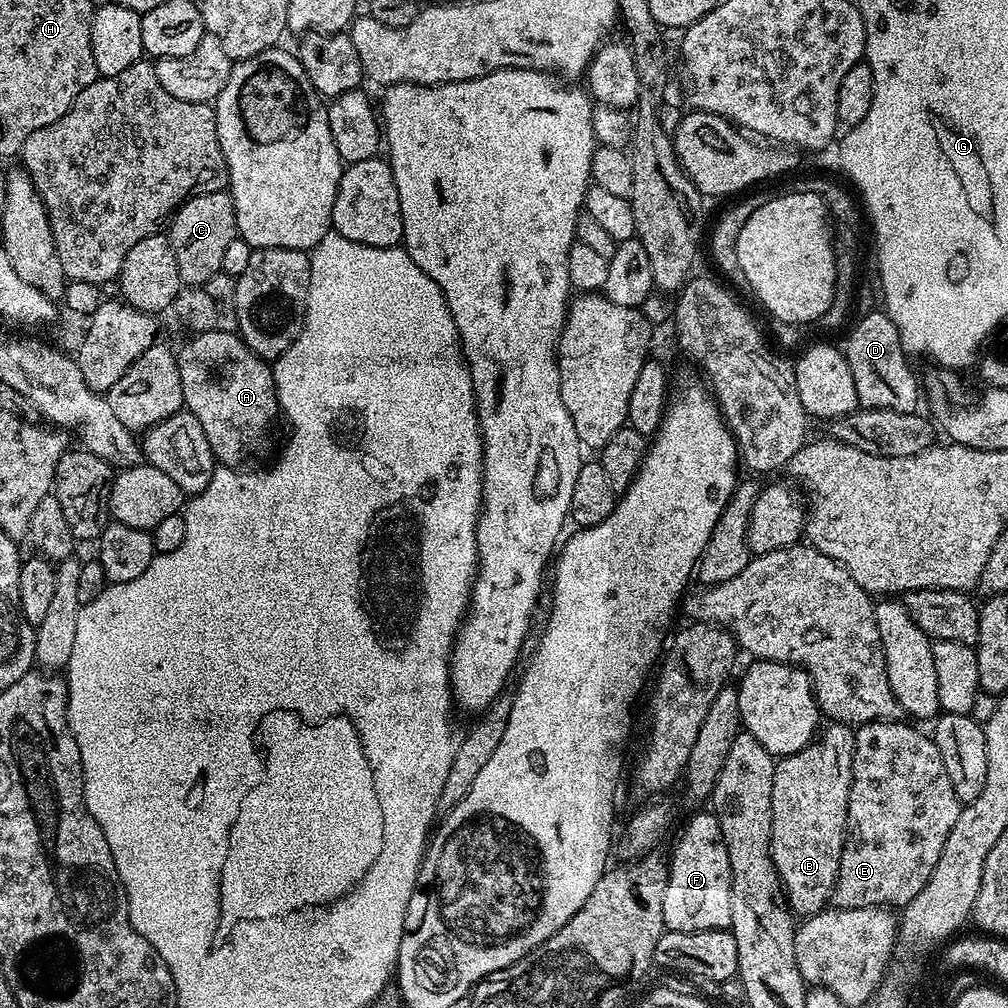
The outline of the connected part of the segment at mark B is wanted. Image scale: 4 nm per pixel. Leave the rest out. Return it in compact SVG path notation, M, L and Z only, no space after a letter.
M829 723L823 731L819 733L817 739L807 744L802 750L798 750L789 756L781 756L776 760L774 770L774 790L772 791L772 861L776 867L776 873L780 875L780 886L782 895L787 907L791 909L797 917L807 918L823 912L826 905L832 898L832 887L836 885L838 878L838 866L842 858L844 849L844 833L848 830L848 799L850 798L850 786L852 785L852 767L854 766L854 746L856 745L855 731L849 725Z

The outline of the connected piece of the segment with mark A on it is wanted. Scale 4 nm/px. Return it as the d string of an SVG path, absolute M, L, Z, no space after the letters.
M197 332L193 340L185 342L176 352L178 374L182 378L182 394L184 408L191 412L198 422L202 422L202 430L206 434L206 442L210 442L213 457L224 466L240 466L247 456L256 452L256 447L264 440L272 419L278 416L276 398L276 380L272 377L269 361L263 360L242 337L233 332Z

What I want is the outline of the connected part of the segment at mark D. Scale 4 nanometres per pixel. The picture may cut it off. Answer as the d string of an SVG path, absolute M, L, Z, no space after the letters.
M868 312L848 332L848 341L842 344L850 374L854 374L854 390L858 390L860 408L915 412L922 404L922 384L916 381L908 365L909 353L905 352L898 338L898 326L888 317L887 312Z

